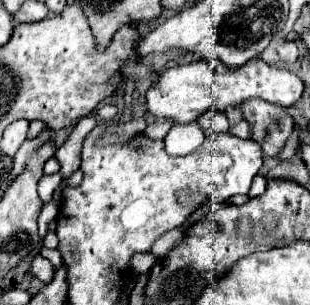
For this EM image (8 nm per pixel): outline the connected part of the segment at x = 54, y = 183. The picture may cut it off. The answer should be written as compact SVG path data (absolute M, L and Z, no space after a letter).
M55 172L55 174L51 174L51 176L45 176L45 178L41 178L39 180L39 184L37 184L37 190L39 190L39 198L43 200L43 202L49 202L51 198L53 198L53 192L61 186L61 174L59 172Z

